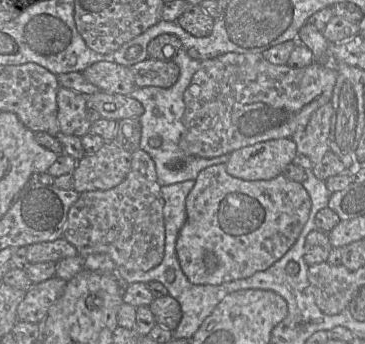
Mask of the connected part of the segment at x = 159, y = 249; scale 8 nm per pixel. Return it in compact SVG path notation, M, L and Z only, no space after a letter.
M138 148L132 152L130 170L121 183L108 190L92 190L79 194L77 201L68 211L63 238L71 243L82 256L108 254L117 268L148 271L156 267L163 260L165 247L164 199L160 188L153 159Z

